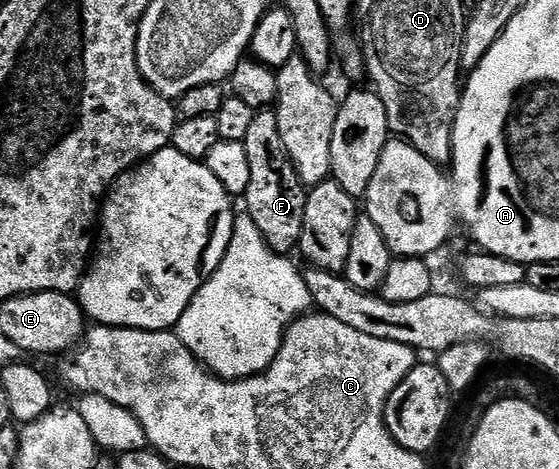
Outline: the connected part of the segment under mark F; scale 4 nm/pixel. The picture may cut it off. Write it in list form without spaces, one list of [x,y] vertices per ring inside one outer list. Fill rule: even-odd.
[[[274,110],[257,111],[249,133],[243,138],[245,153],[249,153],[249,189],[245,196],[245,213],[253,217],[253,225],[261,229],[261,237],[278,255],[290,256],[299,246],[301,225],[305,225],[305,201],[308,188],[297,177],[289,153],[285,153],[285,144],[281,142],[281,133],[277,129],[277,117]]]

